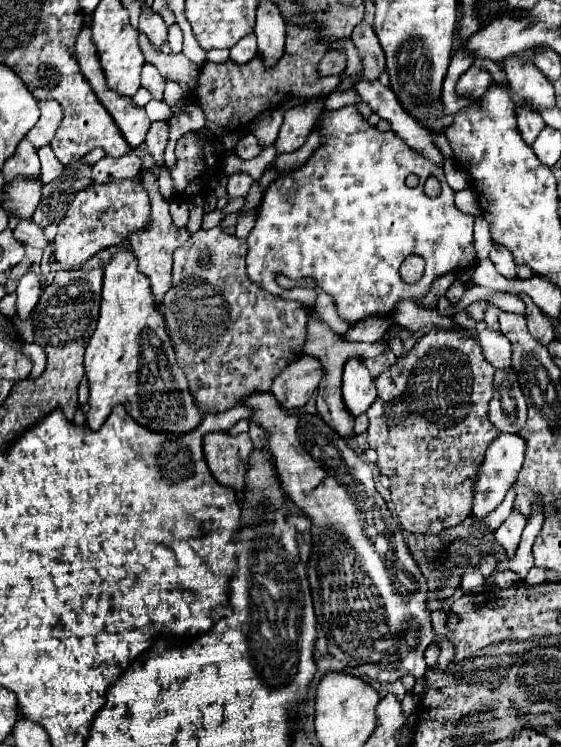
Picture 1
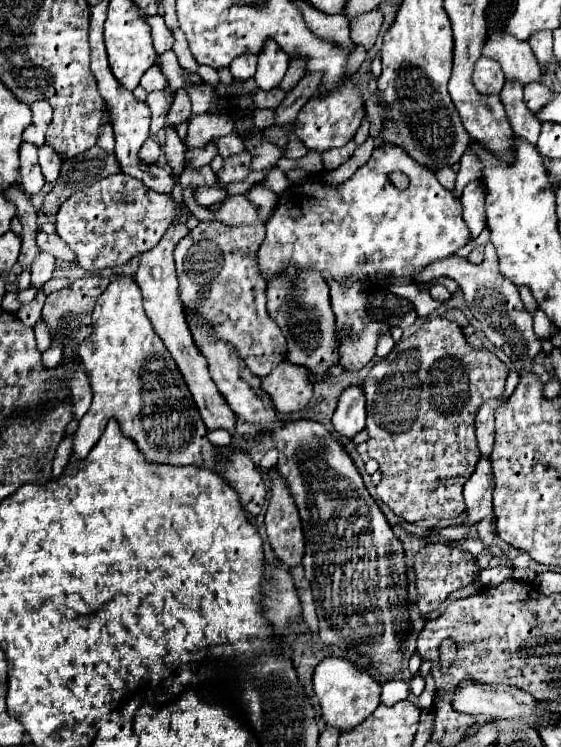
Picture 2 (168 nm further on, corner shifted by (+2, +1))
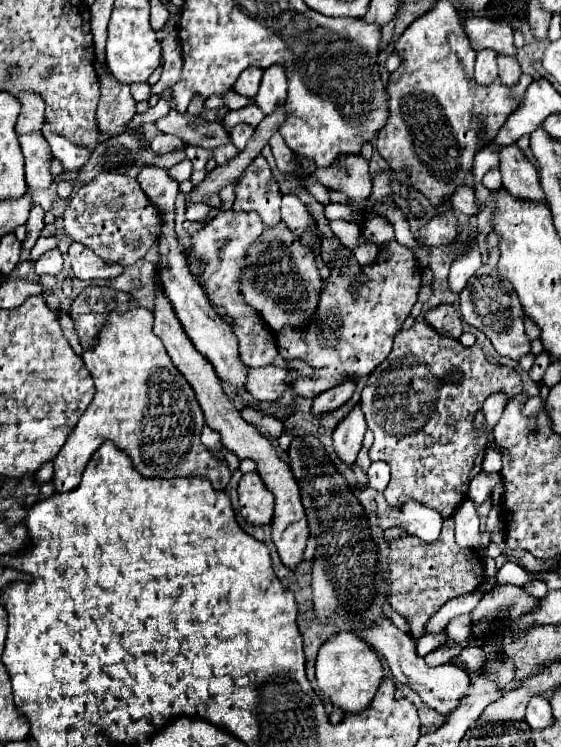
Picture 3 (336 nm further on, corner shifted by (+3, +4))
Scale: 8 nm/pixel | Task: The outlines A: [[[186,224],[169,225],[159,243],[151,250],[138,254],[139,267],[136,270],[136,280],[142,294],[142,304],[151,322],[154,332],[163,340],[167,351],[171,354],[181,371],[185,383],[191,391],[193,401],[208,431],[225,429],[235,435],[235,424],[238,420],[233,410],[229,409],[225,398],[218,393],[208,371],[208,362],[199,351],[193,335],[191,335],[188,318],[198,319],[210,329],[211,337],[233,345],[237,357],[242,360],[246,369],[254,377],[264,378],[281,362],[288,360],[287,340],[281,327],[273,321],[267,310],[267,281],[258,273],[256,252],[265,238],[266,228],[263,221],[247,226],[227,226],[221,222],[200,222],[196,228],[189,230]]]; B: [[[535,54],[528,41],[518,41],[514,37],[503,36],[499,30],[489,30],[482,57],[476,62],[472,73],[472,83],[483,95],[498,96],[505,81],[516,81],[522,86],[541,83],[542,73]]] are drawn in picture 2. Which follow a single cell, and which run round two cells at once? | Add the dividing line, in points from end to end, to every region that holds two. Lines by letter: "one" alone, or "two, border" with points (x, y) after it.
A: two, border (189, 230), (173, 248), (178, 298), (188, 317)
B: two, border (482, 57), (485, 56), (495, 60), (506, 79)

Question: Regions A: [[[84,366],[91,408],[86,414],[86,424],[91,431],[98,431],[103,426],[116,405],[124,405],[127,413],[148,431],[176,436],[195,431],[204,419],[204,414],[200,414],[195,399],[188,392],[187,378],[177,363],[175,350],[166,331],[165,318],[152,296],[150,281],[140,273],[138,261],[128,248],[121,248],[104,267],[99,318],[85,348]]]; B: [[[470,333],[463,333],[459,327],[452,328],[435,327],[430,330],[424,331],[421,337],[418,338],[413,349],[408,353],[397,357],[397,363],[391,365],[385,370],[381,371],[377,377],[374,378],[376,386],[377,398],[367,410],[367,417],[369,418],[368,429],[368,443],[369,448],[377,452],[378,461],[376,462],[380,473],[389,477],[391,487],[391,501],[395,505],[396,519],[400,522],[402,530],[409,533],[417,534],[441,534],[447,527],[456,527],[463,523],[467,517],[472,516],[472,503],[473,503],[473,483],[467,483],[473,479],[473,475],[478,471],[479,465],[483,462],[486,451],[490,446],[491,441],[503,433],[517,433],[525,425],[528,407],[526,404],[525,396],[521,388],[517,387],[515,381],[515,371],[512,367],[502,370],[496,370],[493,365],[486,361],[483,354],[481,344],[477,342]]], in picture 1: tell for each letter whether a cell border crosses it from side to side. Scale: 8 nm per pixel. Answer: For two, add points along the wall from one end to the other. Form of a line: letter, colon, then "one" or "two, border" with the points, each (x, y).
A: one
B: two, border (495, 369), (492, 381), (493, 394), (488, 402), (486, 416), (500, 431)

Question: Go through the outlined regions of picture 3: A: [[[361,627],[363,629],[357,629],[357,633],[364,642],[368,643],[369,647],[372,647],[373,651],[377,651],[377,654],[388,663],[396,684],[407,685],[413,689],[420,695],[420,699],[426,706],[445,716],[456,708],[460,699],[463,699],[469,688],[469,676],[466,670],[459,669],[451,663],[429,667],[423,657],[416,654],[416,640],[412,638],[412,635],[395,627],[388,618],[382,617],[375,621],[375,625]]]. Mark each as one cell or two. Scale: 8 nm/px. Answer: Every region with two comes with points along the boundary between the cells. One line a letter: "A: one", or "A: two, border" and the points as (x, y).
A: one

